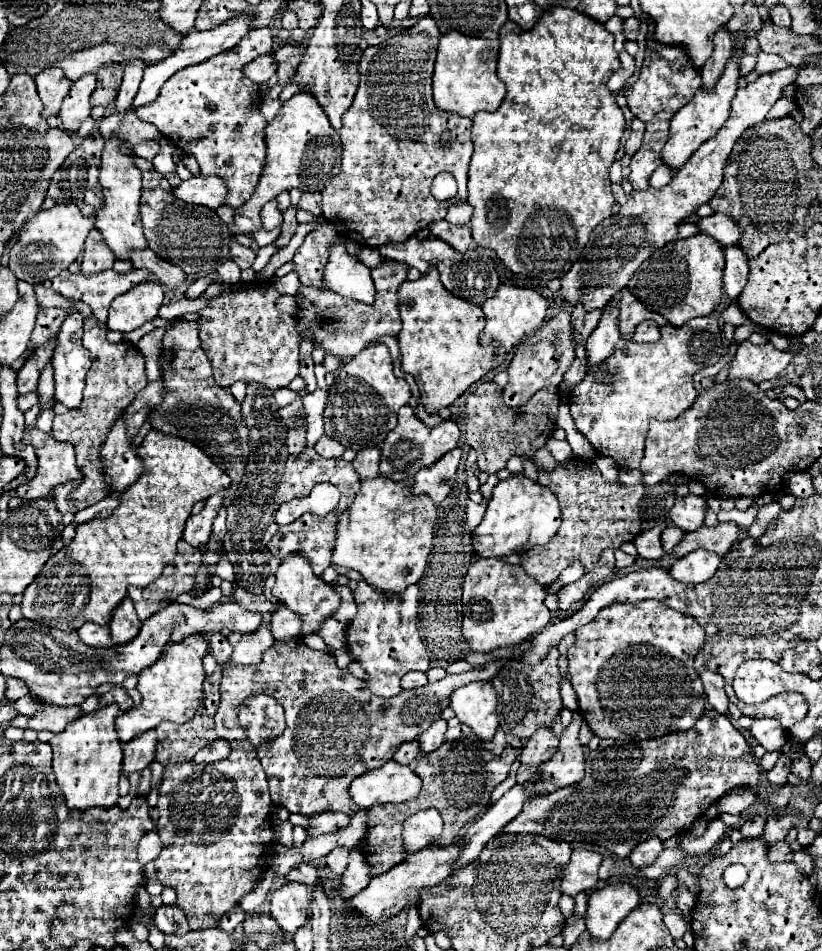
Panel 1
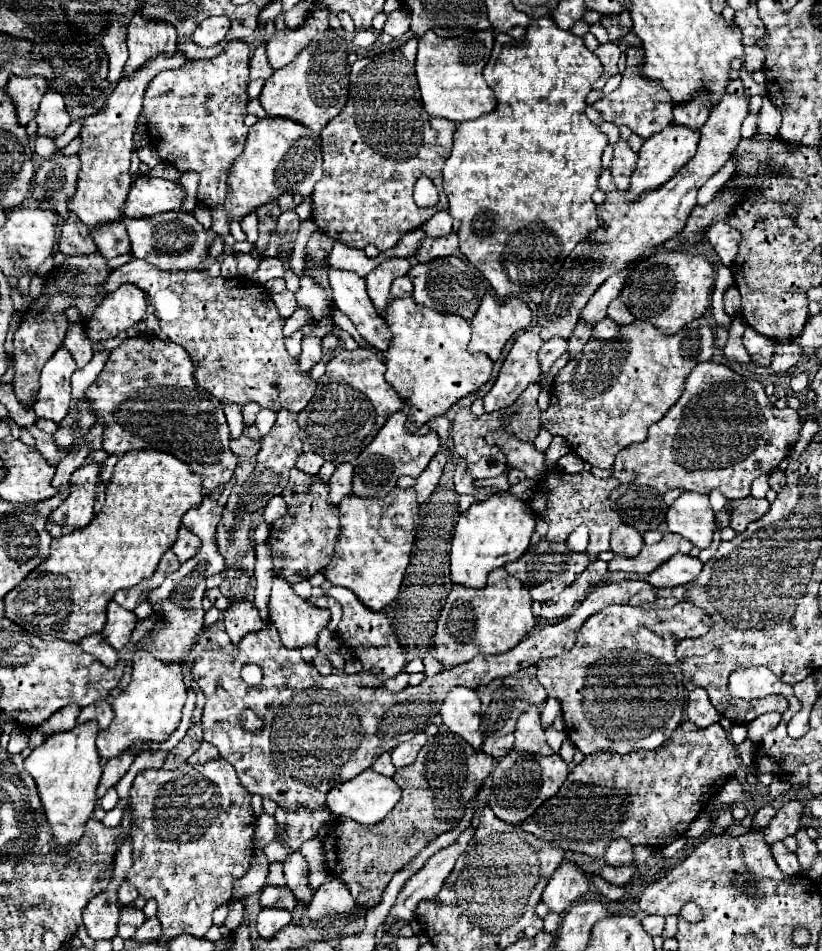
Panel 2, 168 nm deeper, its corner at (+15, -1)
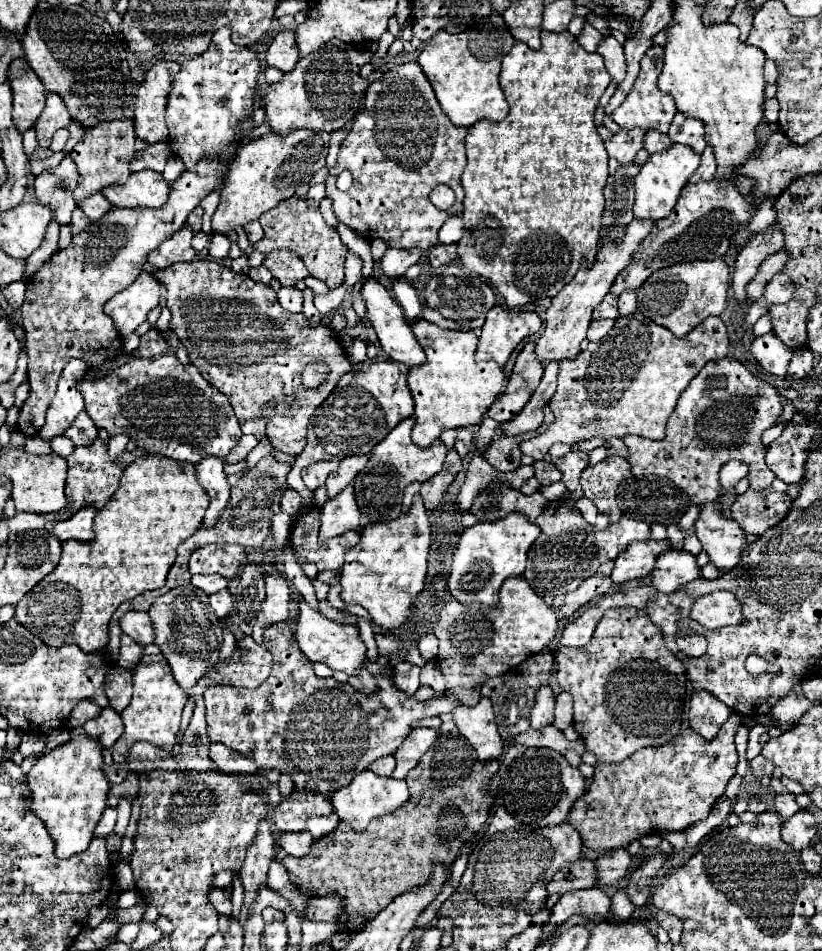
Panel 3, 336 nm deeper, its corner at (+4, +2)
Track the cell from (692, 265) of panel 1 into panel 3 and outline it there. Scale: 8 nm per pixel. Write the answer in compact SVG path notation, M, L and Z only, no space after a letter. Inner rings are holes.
M724 259L716 261L688 261L664 267L638 289L638 311L648 315L654 323L670 329L676 337L684 337L710 315L720 315L726 307L726 293L730 285L730 269Z

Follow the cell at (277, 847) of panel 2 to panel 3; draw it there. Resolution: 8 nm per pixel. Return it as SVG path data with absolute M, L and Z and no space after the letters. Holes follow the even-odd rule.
M458 731L448 735L438 735L436 741L430 745L430 749L422 755L420 763L406 777L410 799L408 803L404 803L404 807L398 807L394 813L374 819L368 825L368 829L360 833L348 829L348 825L340 821L332 833L328 833L322 839L314 839L312 849L306 857L296 859L280 849L276 859L284 865L290 883L298 887L302 893L308 893L312 897L338 895L344 903L342 917L338 919L340 931L348 931L348 933L360 931L360 921L362 923L372 921L382 907L388 907L388 903L394 901L394 897L404 895L410 889L428 883L428 879L432 877L432 865L442 863L446 867L452 867L464 843L468 843L480 833L480 829L484 827L490 815L496 795L490 793L488 785L492 777L498 773L498 767L500 767L498 761L480 763L476 751L468 745L468 741L464 741L464 737L460 737Z

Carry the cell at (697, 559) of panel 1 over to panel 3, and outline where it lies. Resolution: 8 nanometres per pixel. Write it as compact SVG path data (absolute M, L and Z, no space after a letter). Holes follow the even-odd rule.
M688 551L660 553L650 573L652 585L662 593L672 593L698 577L700 577L700 567L696 563L696 557L690 555Z

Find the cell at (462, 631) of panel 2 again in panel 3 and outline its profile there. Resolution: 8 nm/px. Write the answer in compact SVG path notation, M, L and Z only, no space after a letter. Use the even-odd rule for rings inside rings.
M512 577L500 587L500 603L496 609L484 605L466 607L450 599L438 615L434 633L440 641L436 663L446 677L446 691L462 705L472 707L482 697L478 689L484 683L482 679L504 675L530 655L544 651L560 629L554 611L532 591L524 577Z

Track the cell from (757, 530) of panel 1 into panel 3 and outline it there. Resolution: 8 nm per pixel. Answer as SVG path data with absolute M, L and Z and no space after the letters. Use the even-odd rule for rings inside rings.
M772 487L748 489L738 495L730 507L732 519L740 523L744 533L762 535L770 527L778 525L792 509L792 497L788 493L778 493Z

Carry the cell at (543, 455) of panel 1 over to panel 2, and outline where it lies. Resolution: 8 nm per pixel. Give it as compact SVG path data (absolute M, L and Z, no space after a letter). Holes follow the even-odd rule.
M555 436L555 438L553 438L553 442L549 444L549 448L543 452L543 454L545 454L545 470L555 468L557 460L559 460L563 454L567 454L567 452L571 452L569 444L567 444L563 438Z

